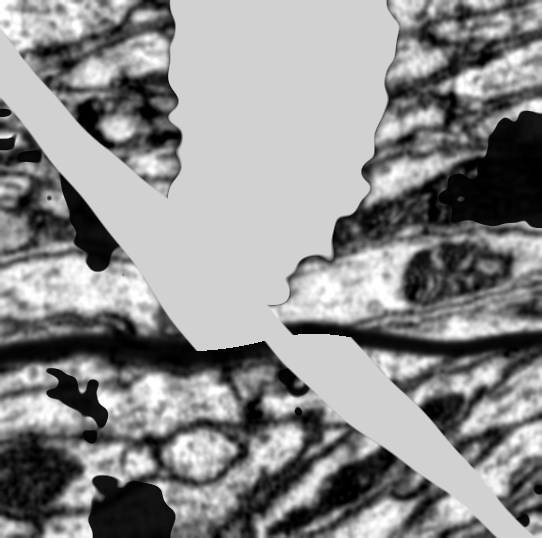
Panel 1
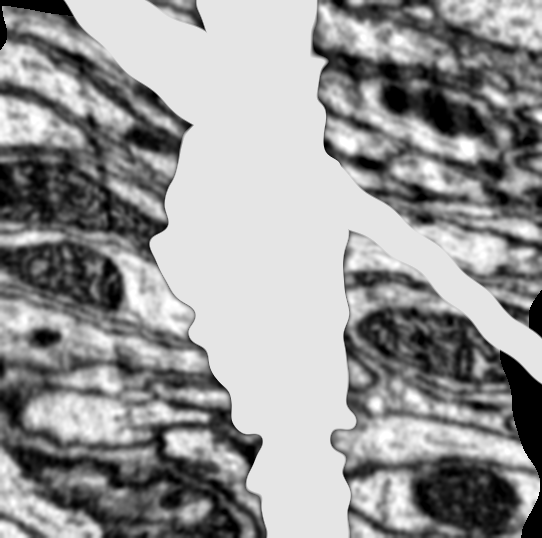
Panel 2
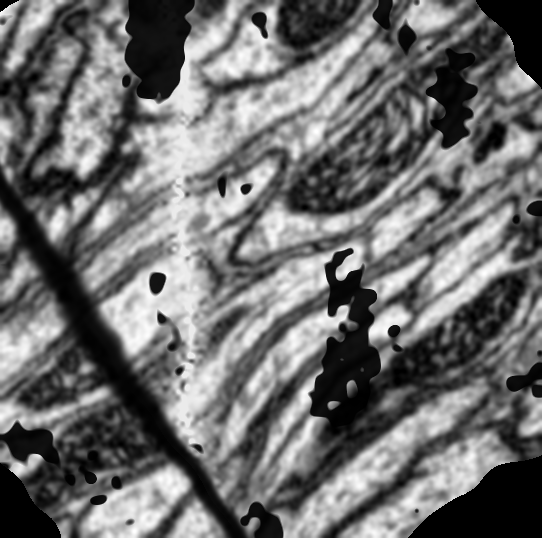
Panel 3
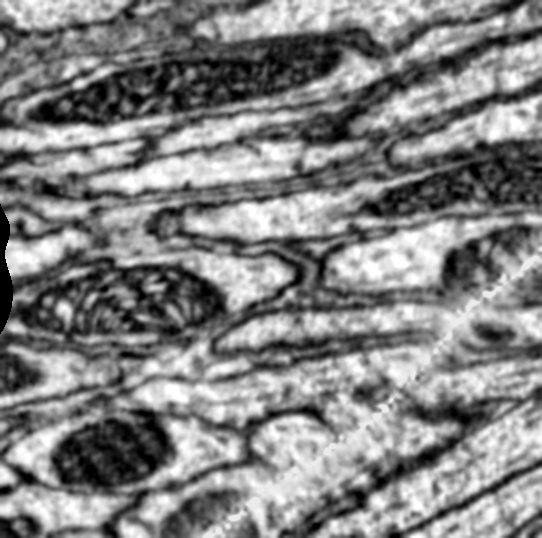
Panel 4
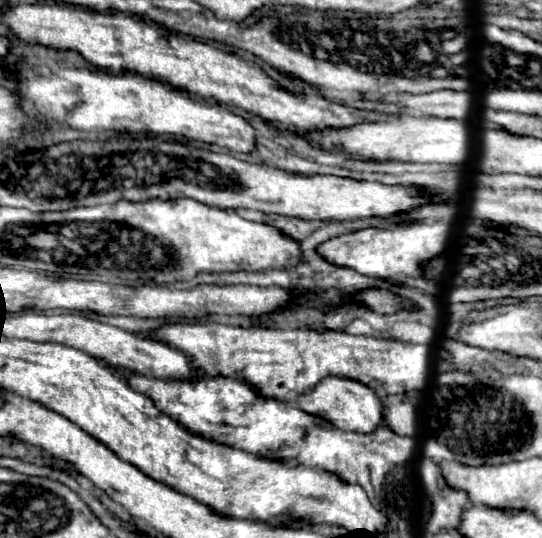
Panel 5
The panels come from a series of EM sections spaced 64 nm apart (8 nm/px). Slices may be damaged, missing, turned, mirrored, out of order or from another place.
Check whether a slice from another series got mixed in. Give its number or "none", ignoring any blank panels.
none

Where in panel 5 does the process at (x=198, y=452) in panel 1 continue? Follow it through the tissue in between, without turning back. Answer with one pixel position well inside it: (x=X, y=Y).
(x=349, y=405)

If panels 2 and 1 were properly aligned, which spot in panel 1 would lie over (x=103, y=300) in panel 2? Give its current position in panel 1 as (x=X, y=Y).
(x=423, y=295)

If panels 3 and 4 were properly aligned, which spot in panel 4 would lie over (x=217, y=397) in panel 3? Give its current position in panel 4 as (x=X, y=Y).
(x=362, y=173)

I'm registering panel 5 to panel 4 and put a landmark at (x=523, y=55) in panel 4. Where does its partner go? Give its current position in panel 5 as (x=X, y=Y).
(x=90, y=31)

